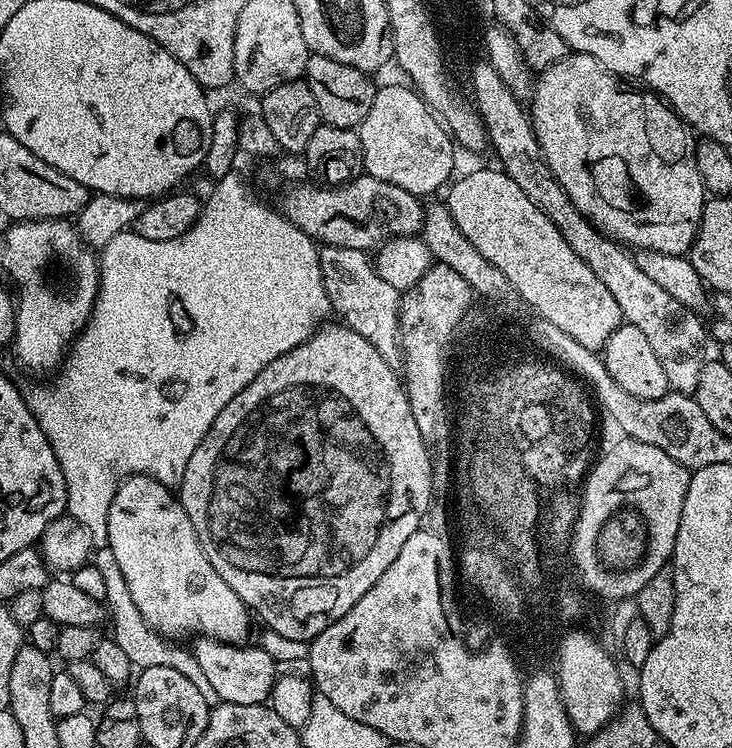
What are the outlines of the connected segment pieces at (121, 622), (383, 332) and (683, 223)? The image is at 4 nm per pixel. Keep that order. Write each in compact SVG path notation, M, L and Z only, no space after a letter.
M106 546L99 548L93 553L92 562L98 566L98 570L101 571L101 575L104 575L106 587L106 600L104 601L104 604L109 612L110 620L112 616L112 624L114 626L112 638L118 642L118 646L125 651L126 658L130 660L133 667L139 670L142 668L149 668L150 666L169 666L170 669L177 670L178 673L186 675L186 678L189 679L195 687L197 687L197 691L200 691L202 698L205 699L209 708L219 705L221 703L220 700L212 700L212 696L218 696L218 694L215 693L215 689L213 689L213 686L207 679L206 674L203 673L203 669L199 668L198 660L192 656L191 651L187 647L182 648L176 645L179 643L172 641L169 637L164 637L160 632L157 632L151 624L146 622L141 611L138 610L138 606L134 604L134 600L130 595L130 588L126 585L125 575L122 574L122 570L120 570L118 566L118 561L114 557L114 552Z
M333 244L321 247L320 269L322 282L328 295L328 302L333 313L341 321L354 329L382 358L389 362L401 359L400 351L400 301L402 294L378 274L373 257L362 248L339 248Z
M572 52L566 58L554 62L554 66L550 66L545 72L541 72L535 77L534 91L530 97L532 129L536 132L538 142L542 146L542 154L546 158L554 178L558 178L558 182L562 186L562 190L566 190L570 202L574 202L574 206L578 206L578 210L599 232L612 237L613 240L632 250L645 248L662 254L683 256L691 249L694 238L698 234L698 226L704 213L706 199L704 183L698 174L698 166L696 165L696 145L693 133L655 92L651 90L635 92L634 89L623 88L620 84L623 84L621 77L615 76L607 68L603 68L592 56L587 56L581 52Z

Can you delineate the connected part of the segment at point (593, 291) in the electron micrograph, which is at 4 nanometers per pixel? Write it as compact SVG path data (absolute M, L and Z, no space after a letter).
M496 166L480 168L477 172L466 173L461 180L453 179L447 192L446 207L458 230L462 230L462 234L466 234L470 242L474 242L474 247L482 253L482 258L494 262L494 266L498 266L498 270L502 270L502 274L510 278L510 286L518 290L525 305L535 315L554 322L558 330L566 330L566 334L570 334L570 338L577 342L582 342L582 346L603 349L610 334L614 334L614 330L618 330L622 323L618 302L614 302L610 290L606 290L602 283L602 278L598 278L598 274L594 274L594 270L590 270L590 266L586 266L586 262L582 262L582 258L578 258L578 254L570 250L570 242L562 238L558 226L554 226L554 222L550 222L550 218L546 218L546 214L542 214L542 210L538 210L538 206L534 206L534 202L530 202L526 194L522 194L514 178L510 178Z

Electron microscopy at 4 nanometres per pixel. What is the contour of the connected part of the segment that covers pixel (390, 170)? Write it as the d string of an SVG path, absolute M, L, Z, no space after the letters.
M407 83L377 87L370 114L366 114L358 131L367 175L402 186L402 190L418 198L425 198L440 187L443 189L453 179L452 167L456 164L456 156L452 153L454 141L420 93Z

